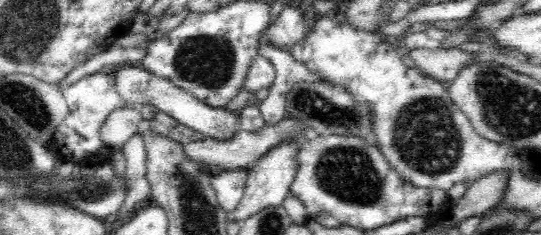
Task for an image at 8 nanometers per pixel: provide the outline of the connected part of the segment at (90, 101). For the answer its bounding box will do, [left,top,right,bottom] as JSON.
[52,71,126,166]

